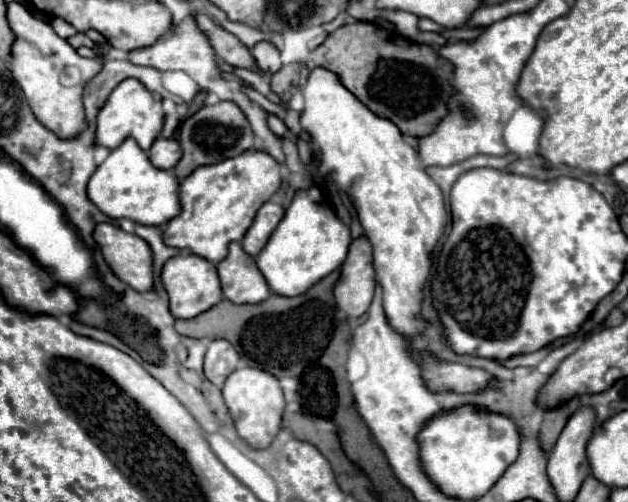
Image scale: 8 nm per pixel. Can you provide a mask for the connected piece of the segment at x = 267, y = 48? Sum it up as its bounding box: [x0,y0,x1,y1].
[252,43,282,77]

